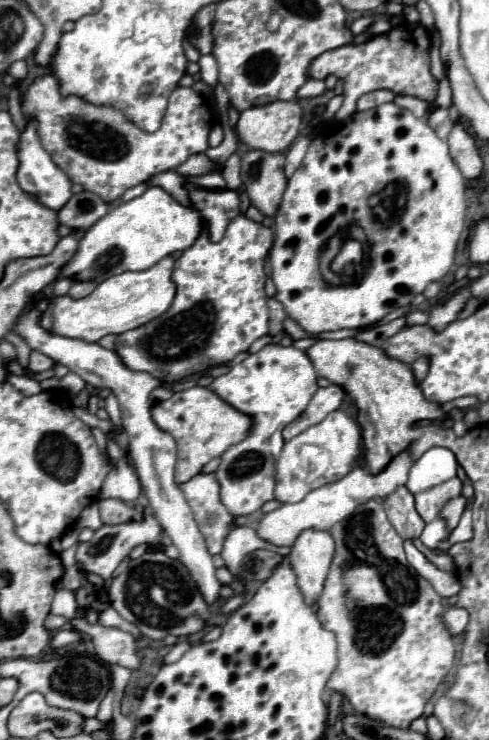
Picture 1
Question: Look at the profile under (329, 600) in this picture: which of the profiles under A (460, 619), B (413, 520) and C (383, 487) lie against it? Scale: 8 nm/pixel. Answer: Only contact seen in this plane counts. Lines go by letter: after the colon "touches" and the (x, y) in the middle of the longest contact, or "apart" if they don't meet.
A: touches (445, 624)
B: touches (389, 521)
C: touches (354, 510)

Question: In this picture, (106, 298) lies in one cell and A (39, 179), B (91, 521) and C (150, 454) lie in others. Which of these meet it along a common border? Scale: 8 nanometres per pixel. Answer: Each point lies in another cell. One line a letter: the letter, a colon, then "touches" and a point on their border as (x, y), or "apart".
A: apart
B: apart
C: touches (60, 334)

